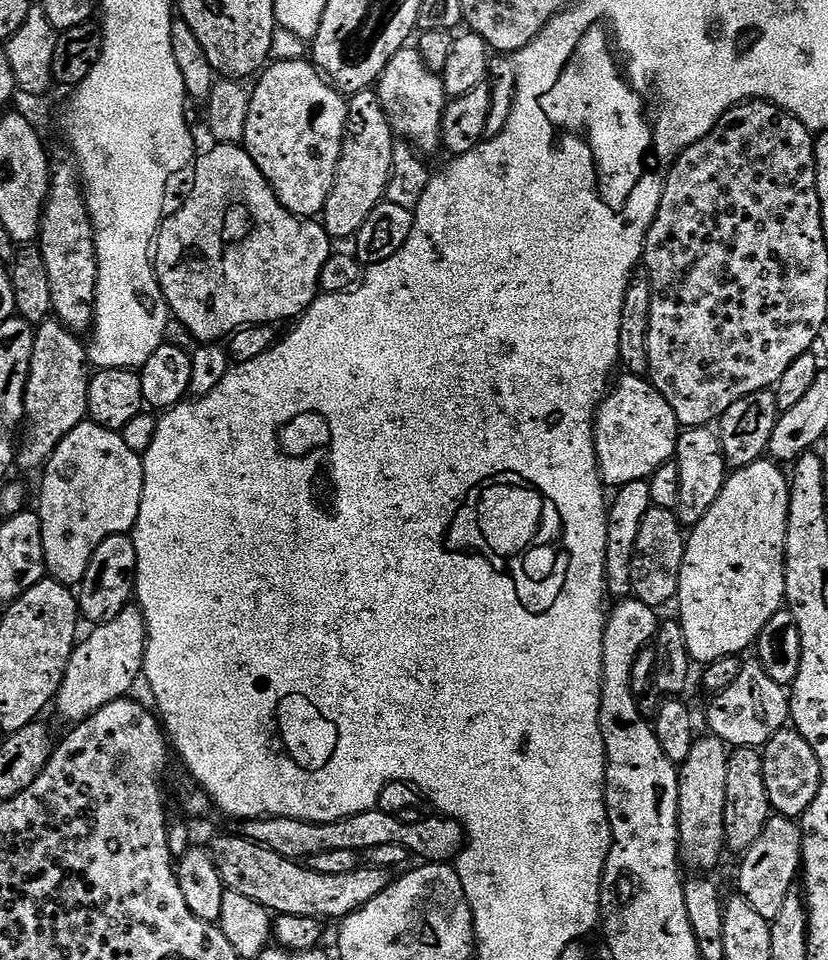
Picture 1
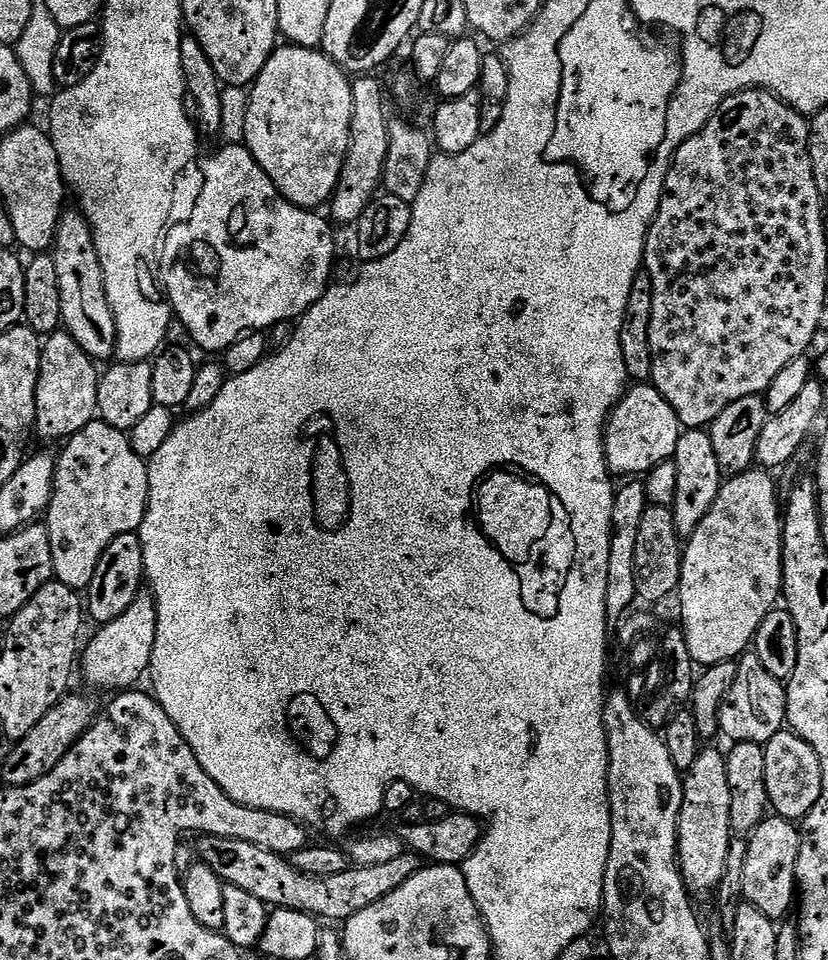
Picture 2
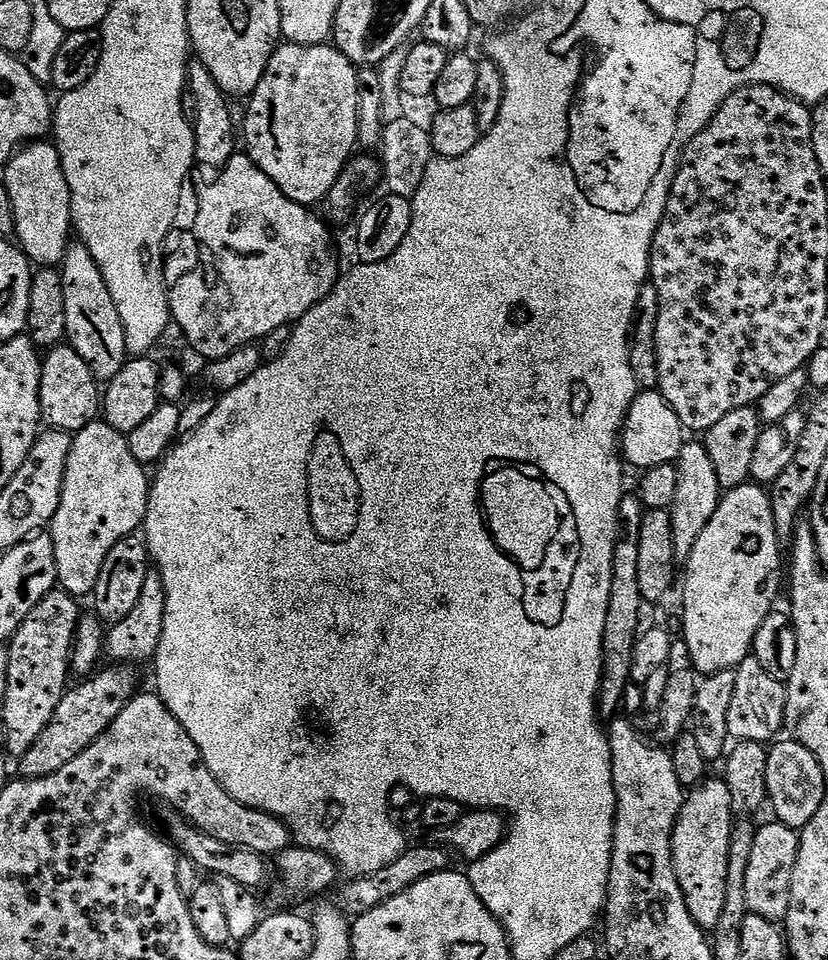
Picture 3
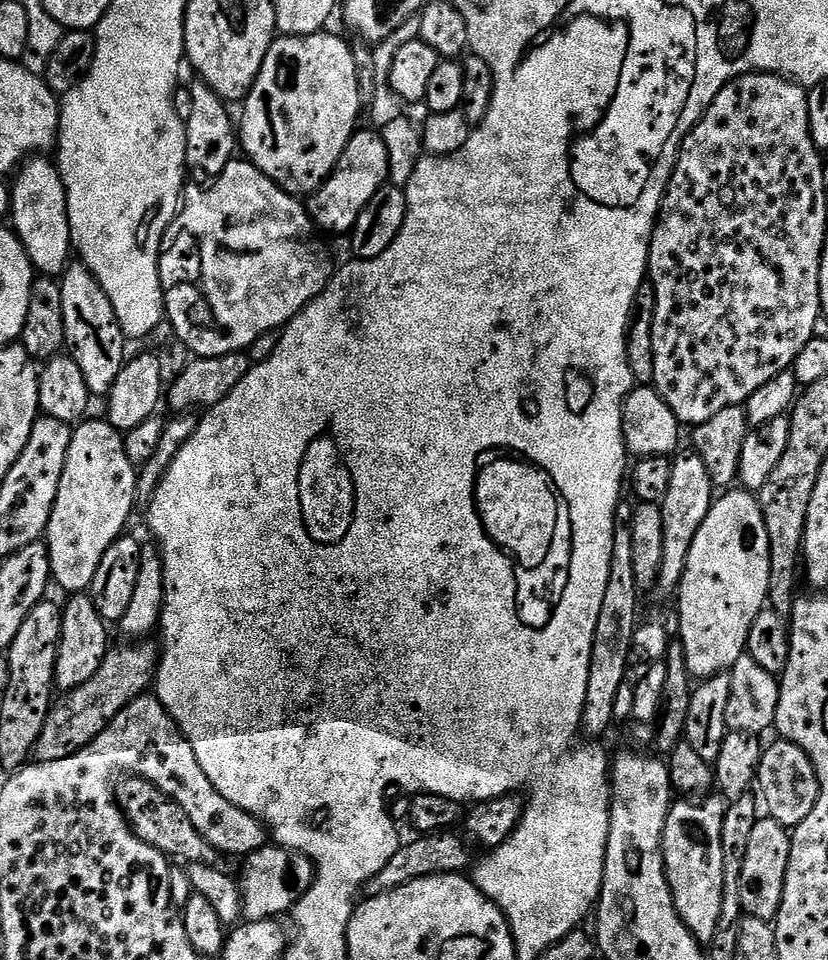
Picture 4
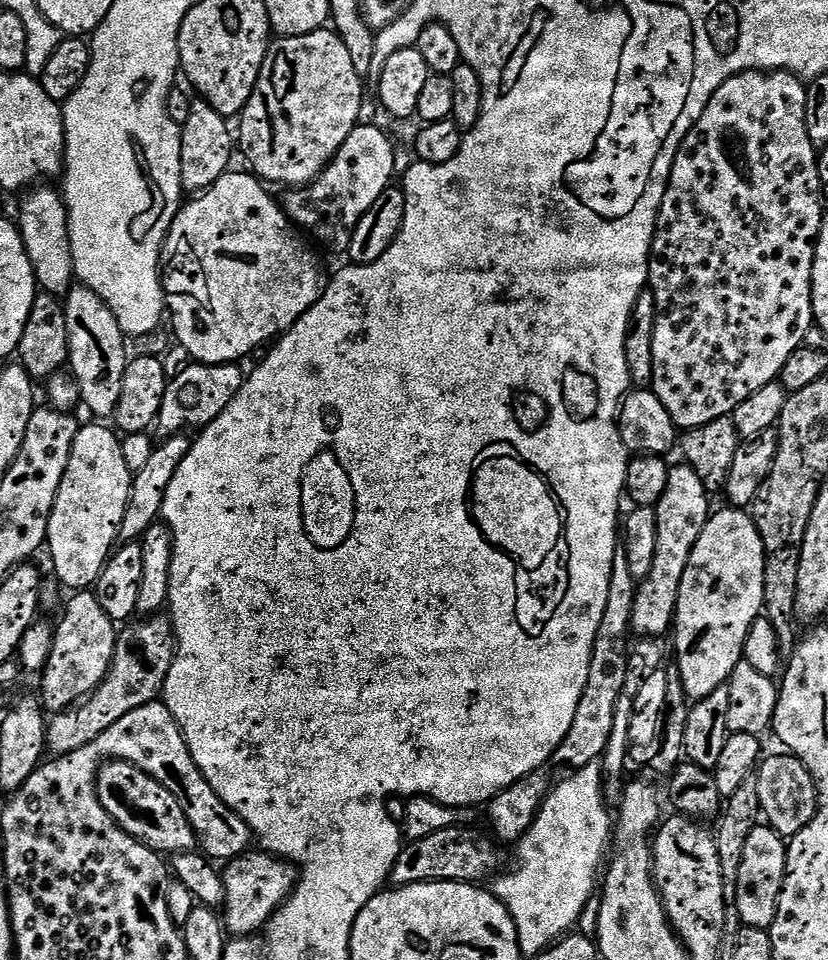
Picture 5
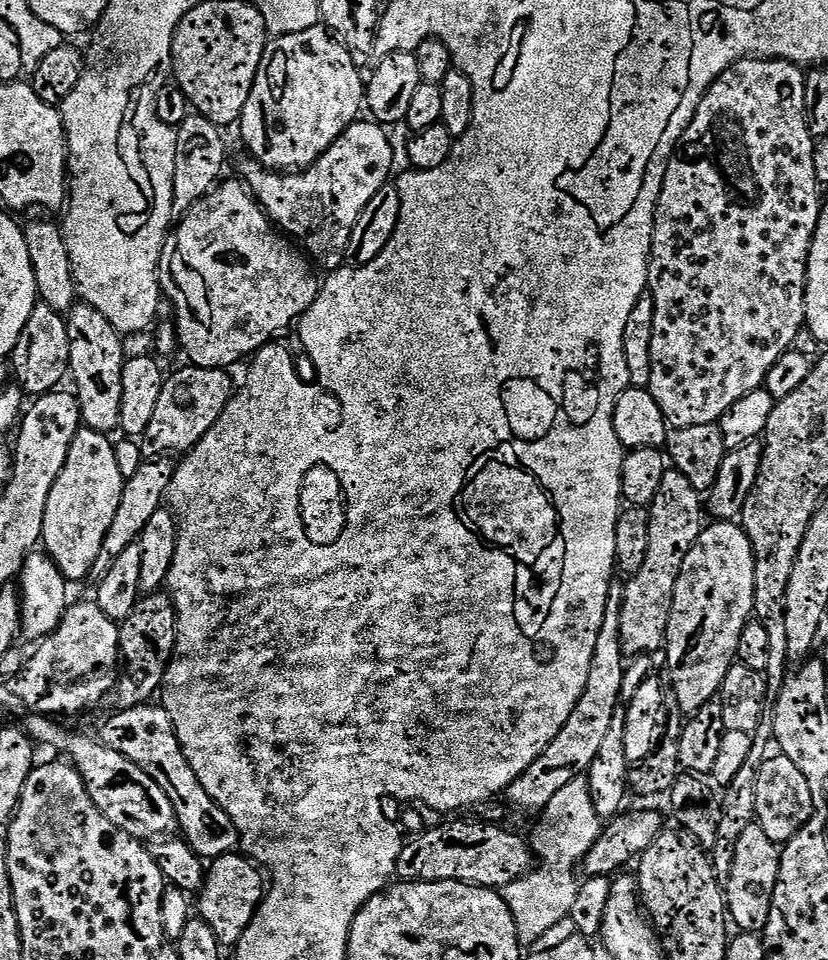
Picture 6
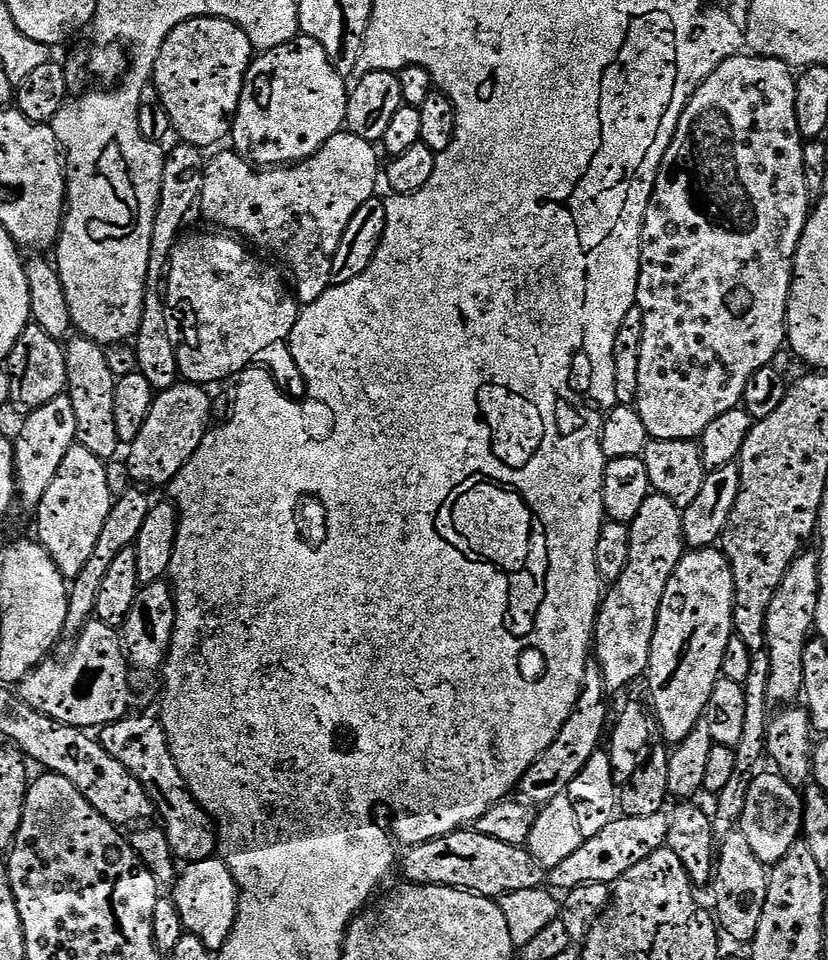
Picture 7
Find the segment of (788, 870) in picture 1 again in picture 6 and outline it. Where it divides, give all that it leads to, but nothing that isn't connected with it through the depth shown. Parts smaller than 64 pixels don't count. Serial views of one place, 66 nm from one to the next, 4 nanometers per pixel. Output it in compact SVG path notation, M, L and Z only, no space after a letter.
M758 823L750 824L738 838L734 848L733 865L730 869L730 876L726 883L726 912L733 925L737 924L740 932L763 933L770 918L770 906L774 898L774 886L778 882L778 870L780 869L781 849L770 838L766 838L766 830Z

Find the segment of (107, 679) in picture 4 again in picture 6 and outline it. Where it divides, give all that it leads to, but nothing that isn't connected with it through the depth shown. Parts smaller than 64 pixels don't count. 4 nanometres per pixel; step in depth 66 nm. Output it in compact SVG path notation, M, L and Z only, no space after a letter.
M167 591L150 592L141 595L134 610L120 624L120 654L122 657L122 675L117 679L114 696L120 699L119 707L137 708L140 704L149 703L152 695L159 693L164 687L164 675L168 672L168 664L176 652L176 607Z

